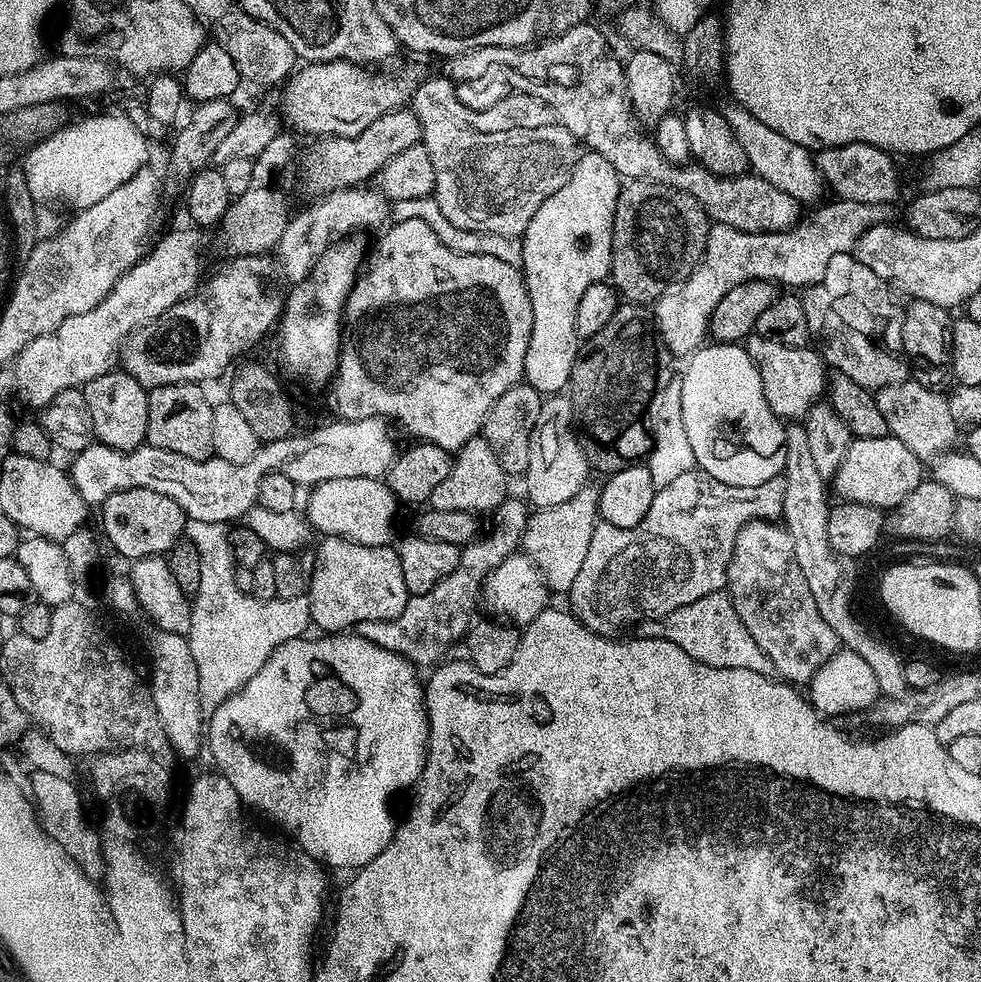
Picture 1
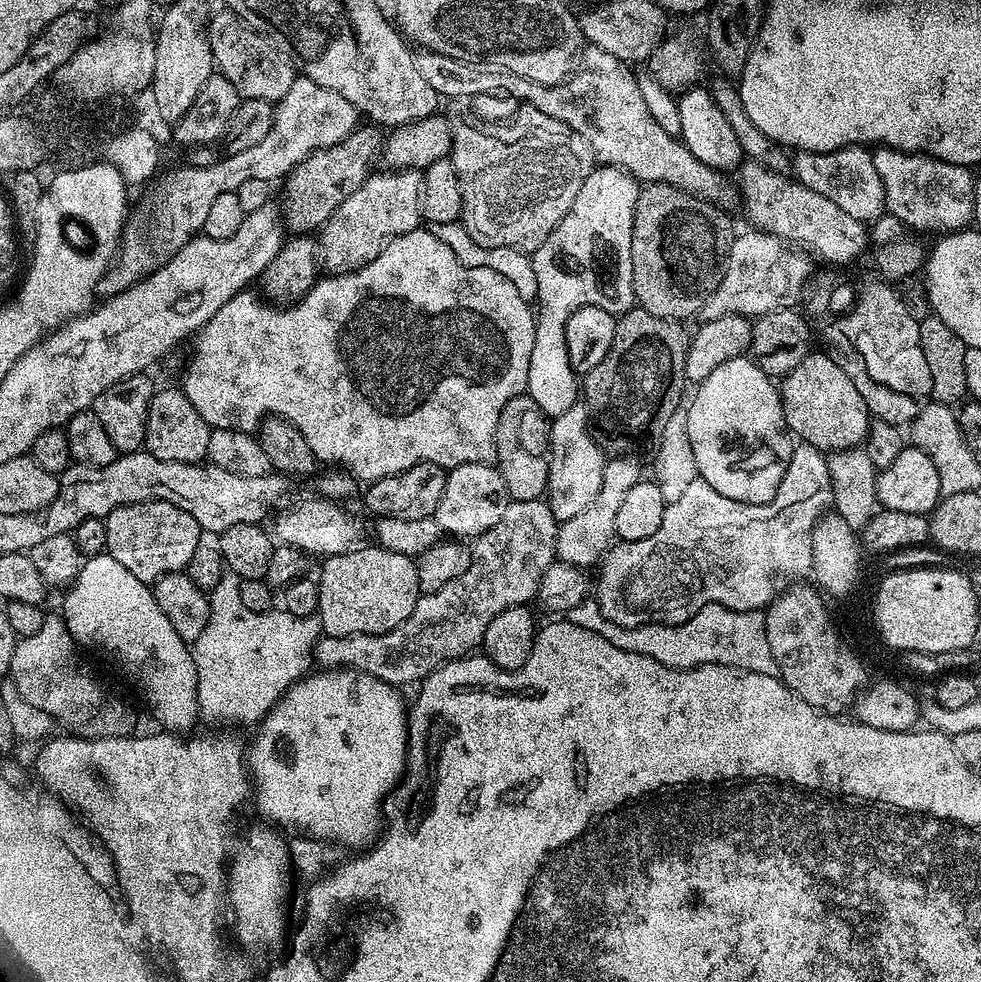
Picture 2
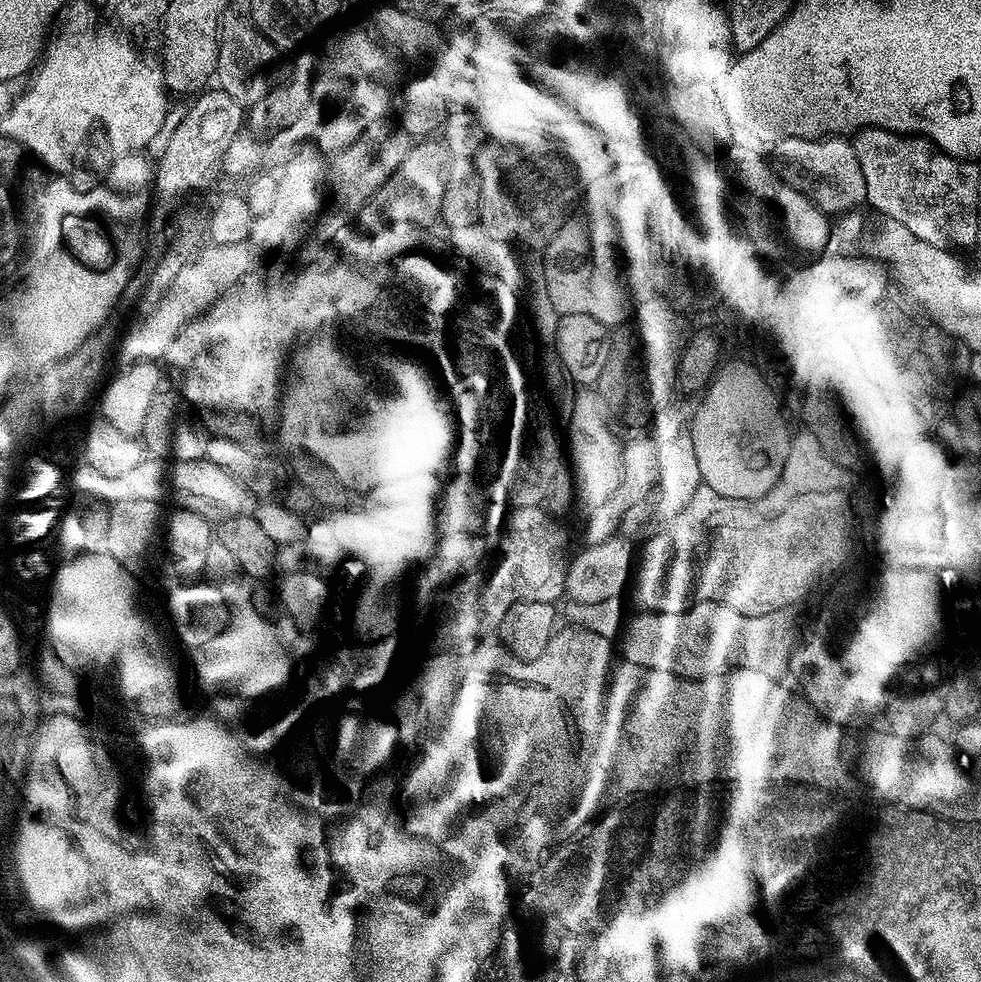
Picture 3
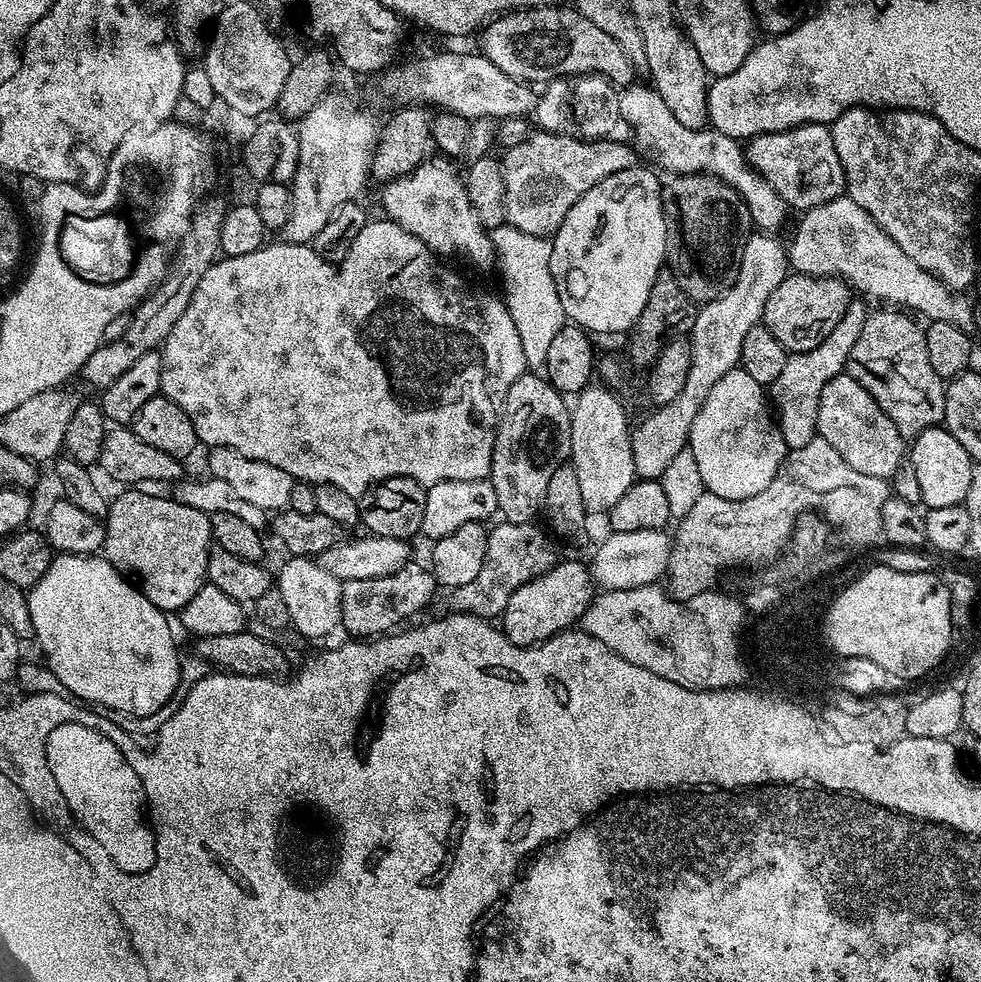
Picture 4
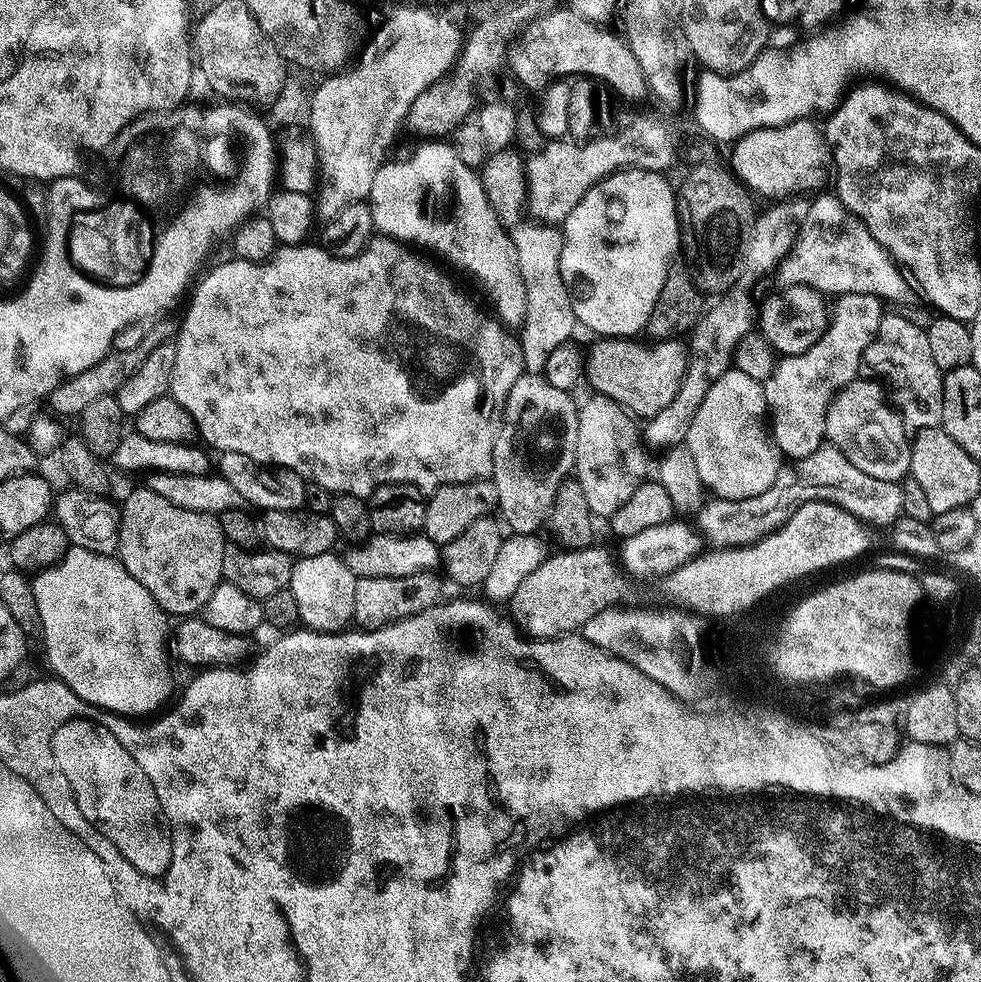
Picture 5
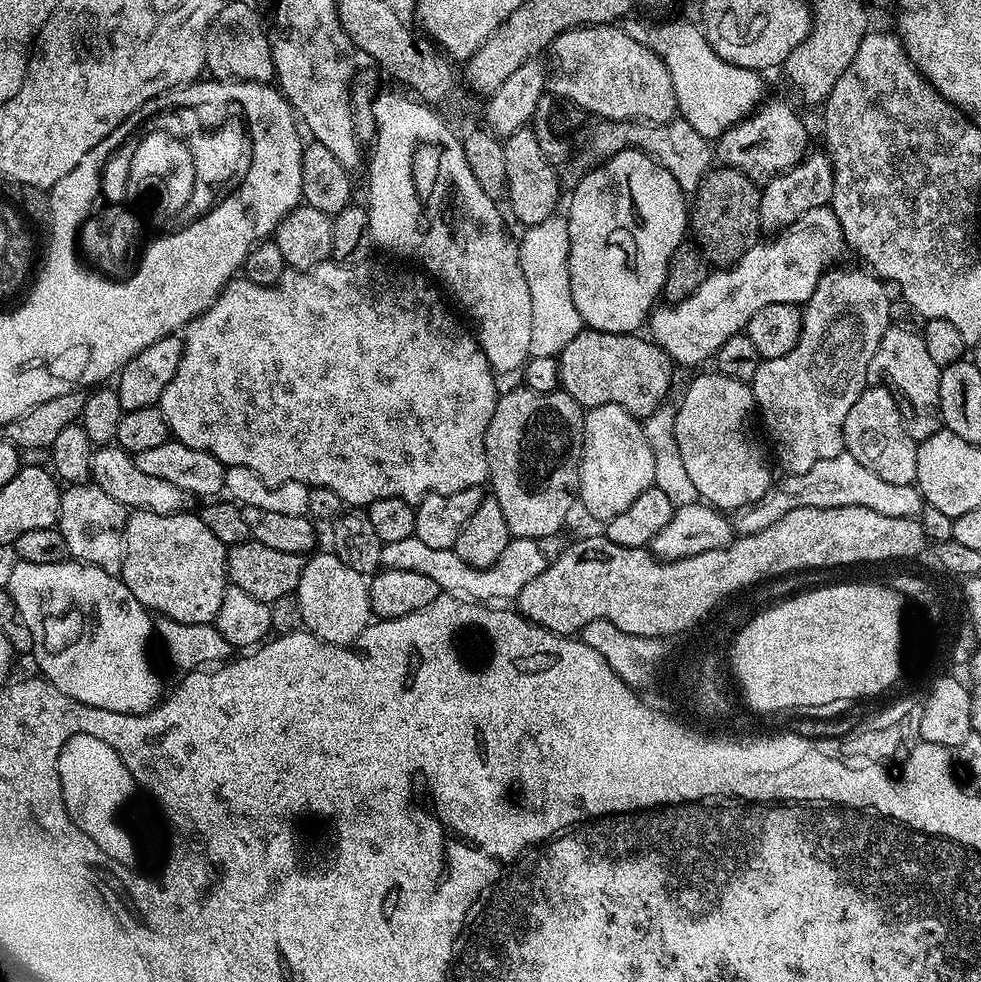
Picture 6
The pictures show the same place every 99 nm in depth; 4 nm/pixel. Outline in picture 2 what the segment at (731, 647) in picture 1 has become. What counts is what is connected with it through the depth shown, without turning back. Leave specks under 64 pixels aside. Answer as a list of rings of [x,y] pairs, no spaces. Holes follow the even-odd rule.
[[[589,598],[567,609],[566,619],[574,626],[582,626],[582,630],[594,630],[622,650],[649,656],[668,668],[728,664],[732,668],[747,668],[754,674],[774,677],[780,674],[770,654],[764,618],[759,611],[735,612],[725,604],[708,604],[694,612],[689,620],[681,620],[679,624],[643,624],[641,628],[623,628],[606,619],[600,603],[595,598]]]

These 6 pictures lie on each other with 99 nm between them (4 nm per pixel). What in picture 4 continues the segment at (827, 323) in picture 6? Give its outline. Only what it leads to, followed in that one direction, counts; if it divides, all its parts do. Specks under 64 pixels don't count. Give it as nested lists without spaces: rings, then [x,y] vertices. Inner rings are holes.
[[[858,300],[851,301],[843,318],[830,331],[829,336],[810,351],[789,355],[782,374],[778,374],[778,378],[772,381],[770,404],[774,409],[774,416],[778,421],[782,438],[787,442],[789,449],[806,446],[806,442],[810,442],[818,434],[816,419],[822,386],[826,386],[830,378],[841,375],[845,371],[850,350],[858,334],[861,333],[867,317],[868,309],[866,310]]]

